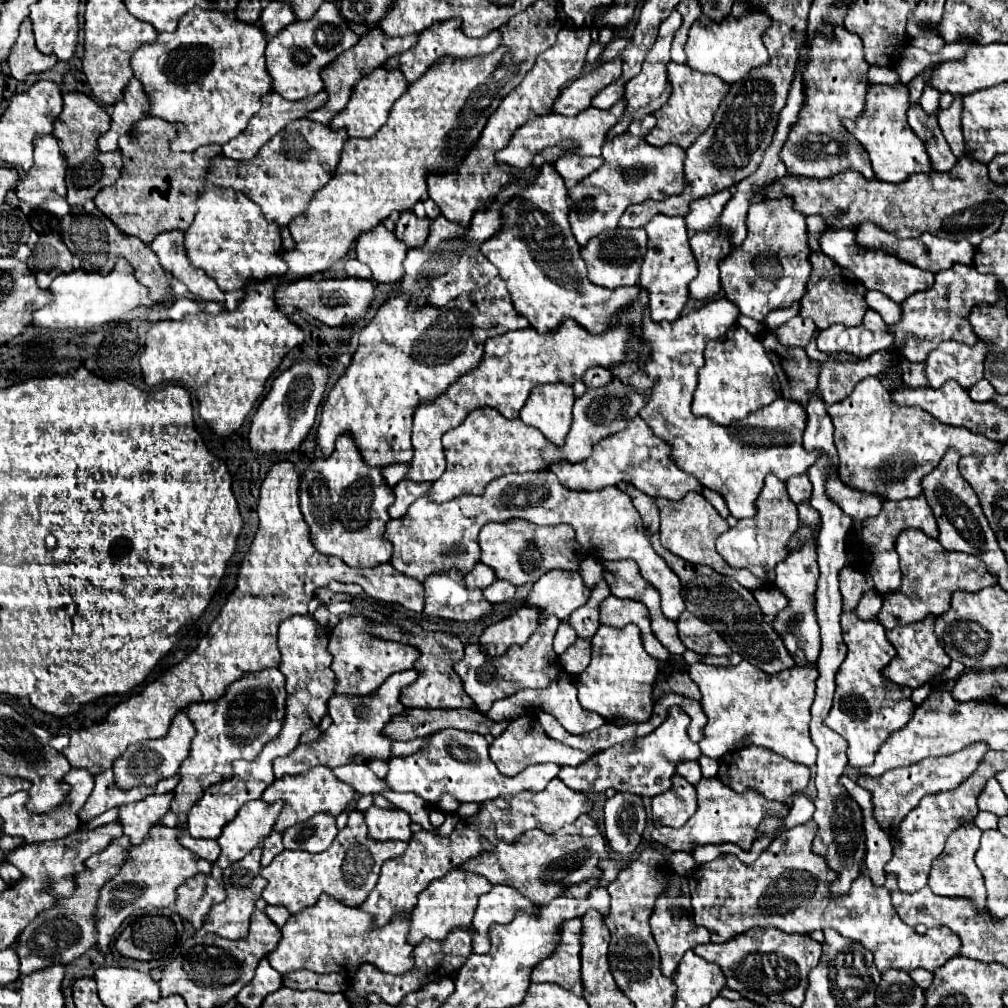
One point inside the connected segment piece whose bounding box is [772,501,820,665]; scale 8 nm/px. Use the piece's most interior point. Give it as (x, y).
(797, 575)

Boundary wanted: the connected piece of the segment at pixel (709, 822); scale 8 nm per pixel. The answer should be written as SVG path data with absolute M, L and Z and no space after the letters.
M704 777L696 785L696 791L698 791L698 809L696 809L694 817L690 817L690 821L686 821L686 825L682 825L680 829L672 829L672 827L654 829L652 831L654 841L666 845L672 851L686 851L686 853L692 853L694 847L708 845L708 843L710 845L736 843L738 847L748 851L756 839L758 825L762 823L764 817L768 817L768 815L786 817L790 813L790 807L786 803L768 801L756 789L736 793L734 789L728 789L726 785L722 785L722 781L718 781L716 777L712 777L712 779Z

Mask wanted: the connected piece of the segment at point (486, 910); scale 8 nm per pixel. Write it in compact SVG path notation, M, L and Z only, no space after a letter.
M494 885L486 895L480 897L476 915L474 915L474 953L486 953L488 951L488 927L492 923L510 923L514 919L514 913L520 909L536 909L536 905L518 893L518 889L512 889L510 885Z

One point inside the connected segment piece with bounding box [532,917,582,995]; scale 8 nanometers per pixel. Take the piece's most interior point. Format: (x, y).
(563, 967)

